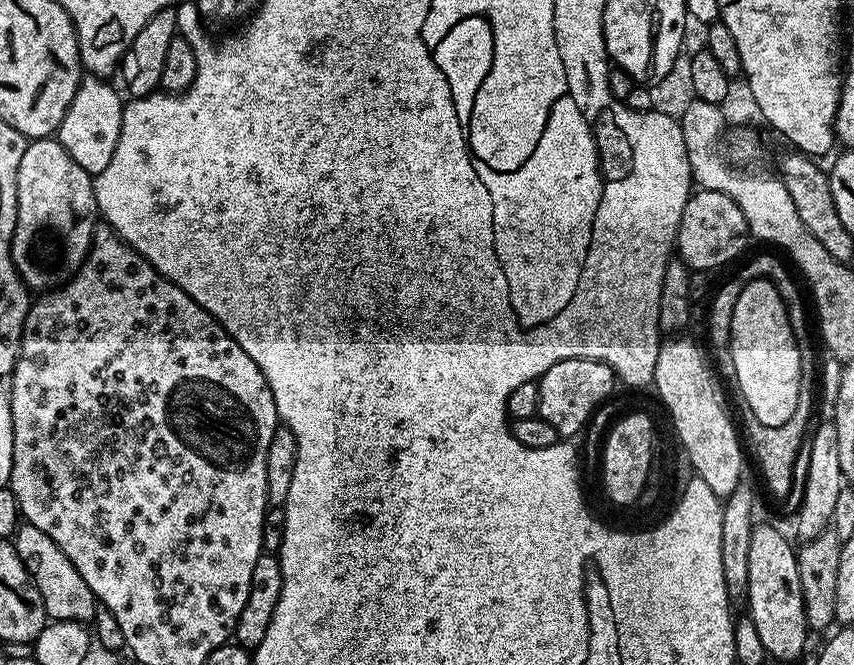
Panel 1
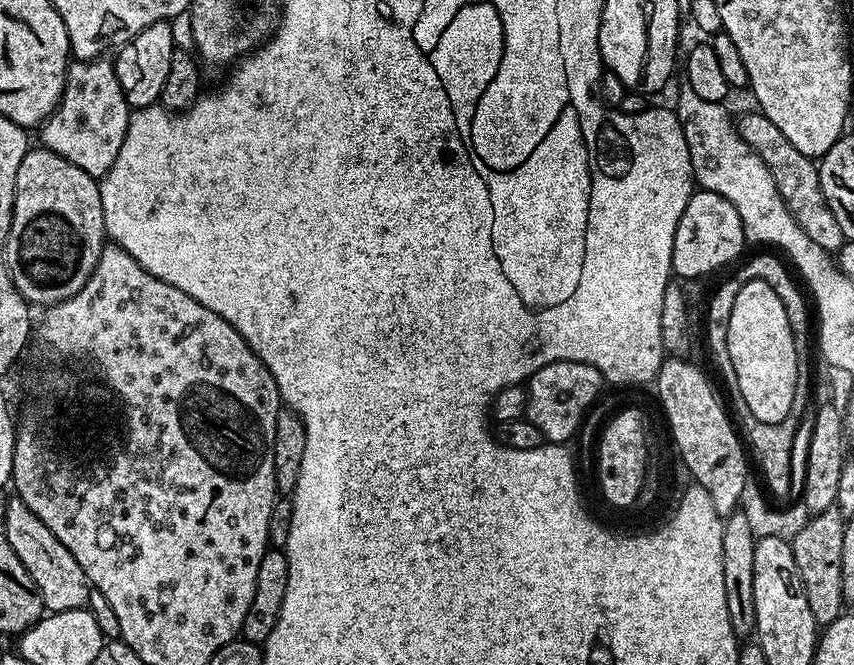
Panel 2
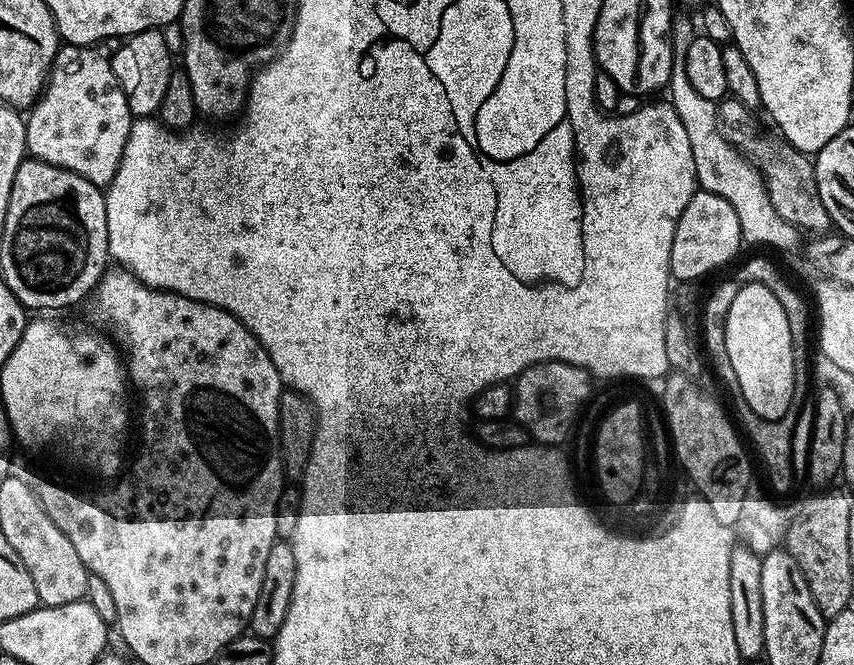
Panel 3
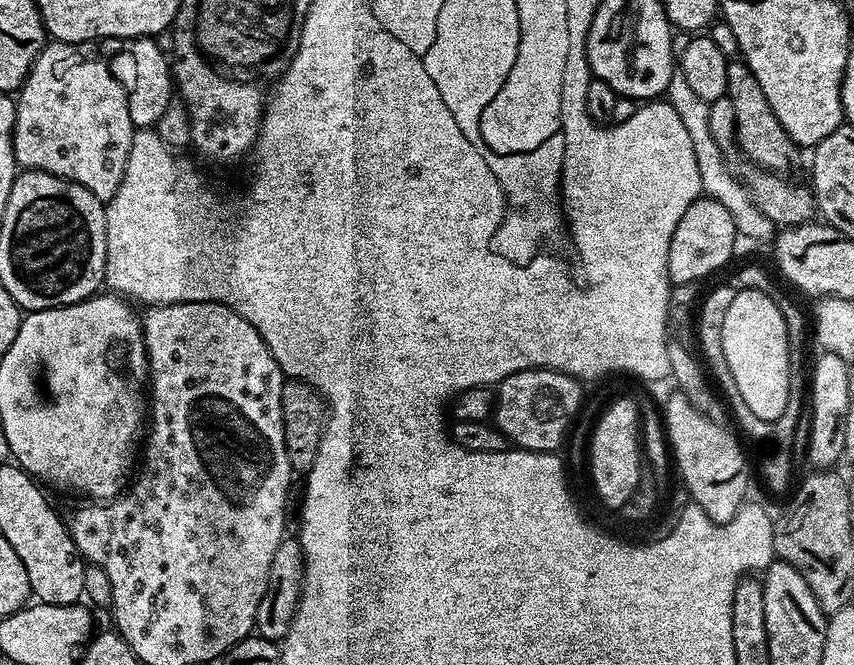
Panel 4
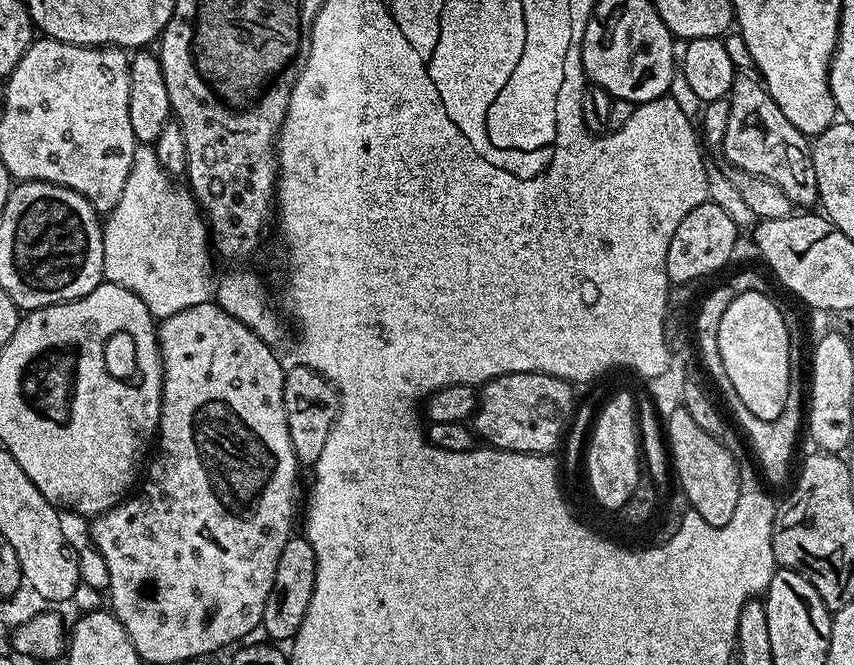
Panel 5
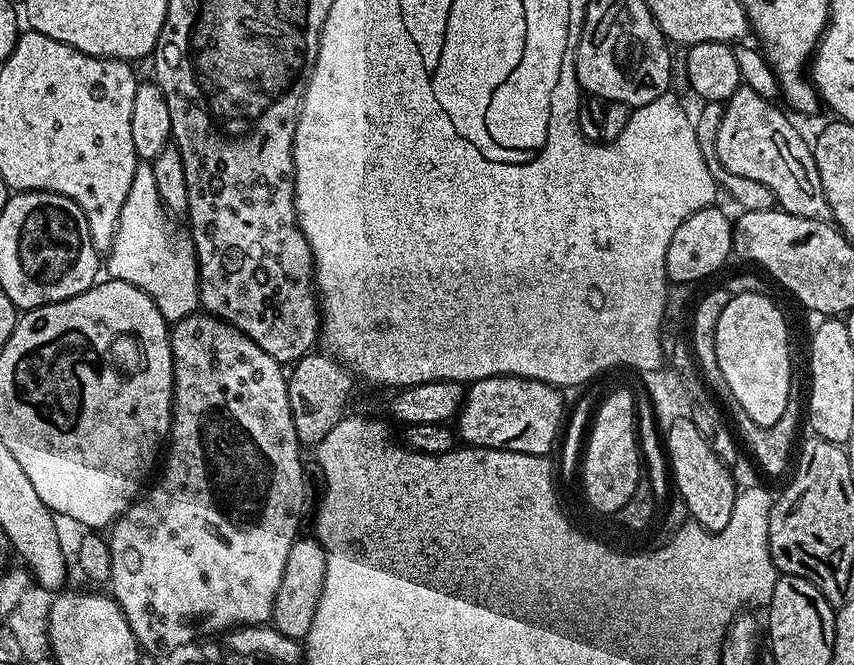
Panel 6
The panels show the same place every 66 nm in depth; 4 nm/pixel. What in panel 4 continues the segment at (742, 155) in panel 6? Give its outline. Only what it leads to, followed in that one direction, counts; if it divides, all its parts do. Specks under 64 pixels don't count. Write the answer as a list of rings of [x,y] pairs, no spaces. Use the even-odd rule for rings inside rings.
[[[729,59],[726,70],[726,95],[730,102],[734,102],[734,118],[736,119],[736,143],[740,145],[741,152],[754,164],[774,172],[783,173],[784,168],[792,164],[792,159],[798,153],[797,145],[786,134],[782,122],[774,118],[774,110],[770,110],[770,102],[766,102],[766,94],[762,94],[762,86],[758,86],[758,78],[745,64],[743,59]]]

